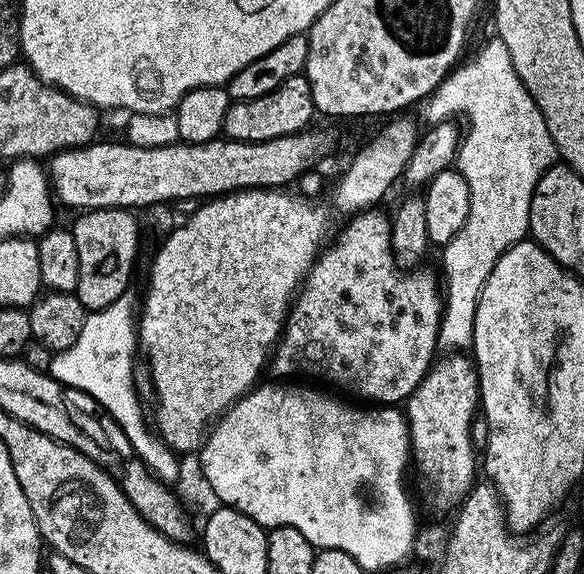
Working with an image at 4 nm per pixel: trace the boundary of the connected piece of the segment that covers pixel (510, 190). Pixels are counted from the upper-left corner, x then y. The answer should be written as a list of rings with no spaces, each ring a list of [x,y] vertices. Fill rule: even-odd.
[[[499,36],[490,37],[490,41],[482,43],[481,50],[470,59],[469,65],[458,64],[423,105],[426,122],[429,123],[456,118],[458,116],[456,113],[465,113],[466,119],[469,120],[469,130],[467,128],[464,130],[461,147],[457,150],[455,168],[463,175],[463,179],[467,179],[467,187],[471,191],[471,211],[467,223],[463,223],[460,237],[451,239],[447,246],[448,252],[457,253],[465,241],[465,256],[445,256],[443,271],[441,270],[443,304],[437,343],[445,351],[463,351],[472,346],[475,310],[478,307],[482,287],[495,263],[513,246],[513,242],[526,240],[533,192],[542,175],[558,160],[551,131],[547,131],[547,123],[535,99],[531,99],[527,87],[514,71],[507,43],[503,43],[503,39]],[[481,233],[485,233],[486,241],[481,241]]]

